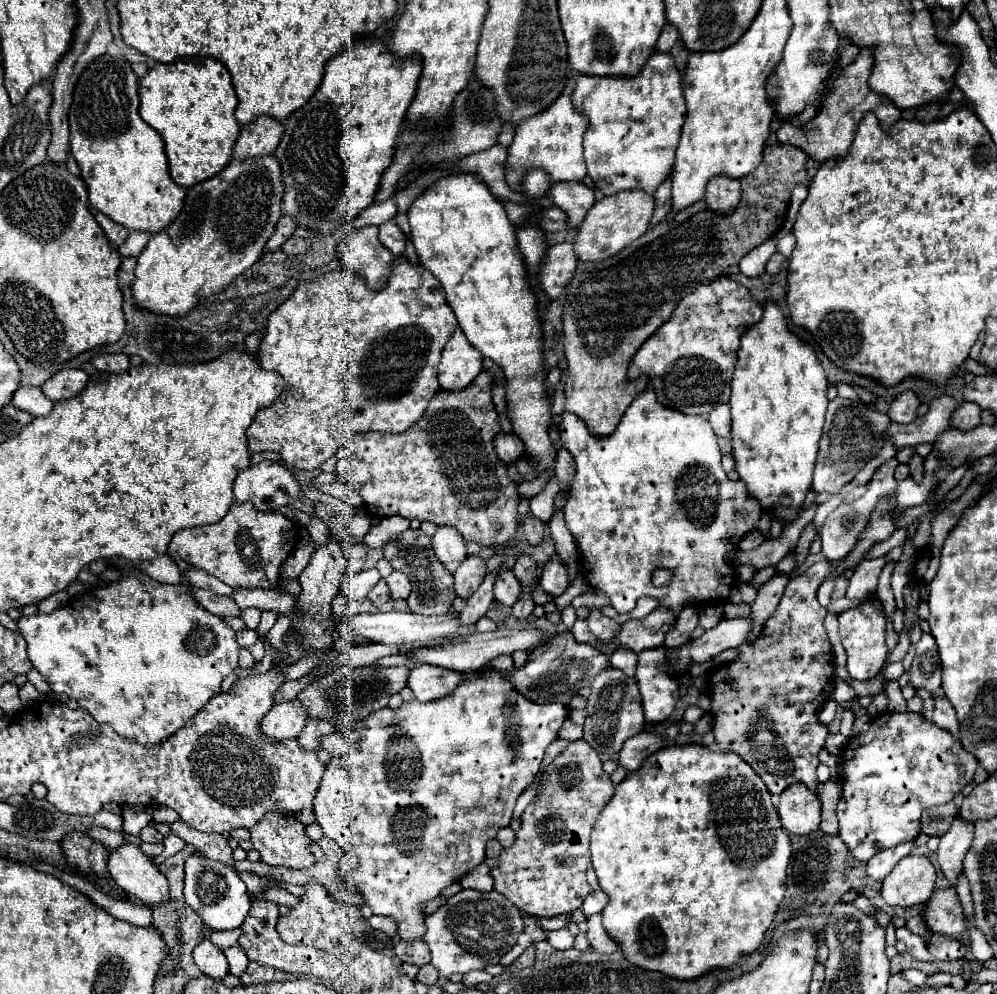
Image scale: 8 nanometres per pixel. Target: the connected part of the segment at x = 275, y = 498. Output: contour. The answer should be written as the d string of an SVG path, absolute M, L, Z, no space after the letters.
M263 460L255 466L239 470L233 492L235 492L237 502L251 502L255 506L255 510L259 510L259 512L277 512L279 508L295 504L295 502L303 500L303 496L305 496L305 488L293 476L293 472L289 468L285 468L283 464L269 462L269 460Z

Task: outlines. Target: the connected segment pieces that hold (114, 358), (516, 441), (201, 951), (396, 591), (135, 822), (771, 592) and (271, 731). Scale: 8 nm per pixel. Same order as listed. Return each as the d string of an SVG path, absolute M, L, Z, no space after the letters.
M101 354L91 360L91 364L101 372L125 372L129 368L129 356L127 354Z
M505 432L497 434L495 448L497 448L497 456L501 456L501 460L507 466L517 464L521 458L525 458L525 444L515 434L505 434Z
M205 938L203 942L199 942L195 946L193 958L195 958L195 964L201 968L201 972L207 974L207 976L223 978L225 974L229 974L227 958L223 956L223 952L209 938Z
M393 570L387 578L385 578L389 590L391 590L391 598L407 598L411 592L411 584L409 584L409 576L405 576L403 572Z
M137 804L137 806L123 806L123 812L121 812L123 824L125 824L123 832L137 836L143 826L151 824L151 812L153 812L151 806L141 806L141 804Z
M775 574L771 580L767 580L761 588L759 588L759 594L757 594L757 600L753 602L751 606L751 616L755 620L755 628L749 636L749 640L757 638L757 634L761 632L765 620L775 612L777 604L781 602L781 596L785 592L785 586L789 582L789 576L787 574Z
M295 698L291 702L275 704L261 720L261 730L277 740L295 738L303 730L307 720L307 708Z

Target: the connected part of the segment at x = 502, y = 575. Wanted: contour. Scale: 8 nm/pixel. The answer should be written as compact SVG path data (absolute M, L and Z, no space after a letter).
M509 568L507 570L499 570L499 574L495 578L493 592L495 592L495 600L497 602L501 602L505 606L511 606L511 604L515 604L515 600L521 594L521 584L519 584L519 580L515 578L515 574Z

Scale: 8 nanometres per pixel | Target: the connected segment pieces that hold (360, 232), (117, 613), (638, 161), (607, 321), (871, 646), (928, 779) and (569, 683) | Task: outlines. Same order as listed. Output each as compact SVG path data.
M365 226L353 230L337 244L337 254L345 268L353 274L361 274L369 288L383 288L395 258L387 248L383 248L377 234L377 226Z
M129 566L125 570L127 570L127 576L123 576L117 582L107 584L105 588L91 592L91 596L77 596L69 604L65 604L63 608L59 608L51 614L21 616L17 620L17 626L19 626L19 632L23 634L23 638L27 640L29 660L41 672L41 676L47 680L47 684L51 686L51 690L55 694L67 694L69 698L75 698L79 702L79 706L89 710L91 716L99 724L109 724L121 738L125 738L129 742L139 742L145 748L153 748L153 746L159 746L161 742L165 742L167 738L171 738L179 728L183 728L195 716L195 712L199 712L207 704L207 700L211 696L219 694L219 686L221 686L223 678L229 676L237 668L237 656L239 656L241 646L237 642L237 632L223 618L205 612L205 608L201 608L201 604L197 604L195 596L187 588L187 584L177 584L177 586L161 584L161 582L149 578L145 572L141 572L135 566Z
M655 50L643 72L637 76L577 76L577 86L573 92L573 104L589 118L589 126L585 130L585 162L587 174L595 182L595 188L603 190L603 194L615 194L629 188L641 188L649 194L657 190L657 186L665 180L665 176L673 170L675 148L681 134L681 124L685 122L685 96L683 96L683 80L677 70L673 56Z
M793 144L767 146L763 162L753 174L741 178L743 194L739 206L729 214L703 210L685 220L665 236L641 246L625 260L597 270L575 274L567 286L563 304L563 332L567 358L565 408L585 420L595 434L611 434L619 416L633 398L649 386L649 378L627 378L627 368L639 346L665 324L679 300L697 286L709 284L713 278L727 274L727 268L739 264L745 252L773 236L789 208L793 188L801 182L809 186L811 178L805 170L809 154Z
M878 599L863 601L857 608L849 609L839 614L839 634L843 648L847 650L847 670L855 680L867 680L879 674L885 658L885 617L884 608Z
M885 712L871 722L865 734L855 736L847 742L845 752L841 756L841 764L843 796L837 804L839 834L857 860L869 860L873 854L885 848L917 838L921 834L921 812L929 806L945 804L957 792L961 792L963 786L973 780L977 758L971 752L965 752L965 748L961 748L961 742L953 740L949 732L939 730L937 724L927 722L921 714Z
M563 632L559 636L553 636L553 640L545 644L545 648L535 648L529 654L527 664L513 672L513 684L523 696L529 696L529 700L535 700L539 704L543 702L569 704L573 690L593 680L607 664L609 664L607 654L589 644L579 644L571 632Z

